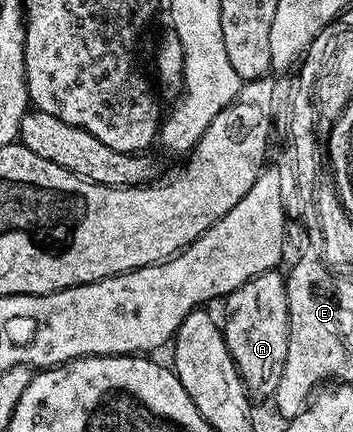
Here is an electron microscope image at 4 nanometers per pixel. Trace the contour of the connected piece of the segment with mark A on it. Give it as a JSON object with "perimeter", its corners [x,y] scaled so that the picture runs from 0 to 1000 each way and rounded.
{"perimeter":[[[788,623],[756,625],[705,646],[643,683],[643,738],[629,738],[632,785],[688,873],[688,891],[714,924],[765,924],[790,896],[796,852],[819,815],[819,694],[813,648]]]}

